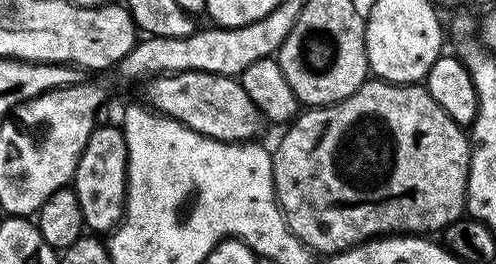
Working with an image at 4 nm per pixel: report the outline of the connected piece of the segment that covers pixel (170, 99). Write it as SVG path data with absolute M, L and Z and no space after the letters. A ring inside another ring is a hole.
M170 72L166 76L153 76L147 81L148 100L155 111L161 116L169 116L185 124L190 130L194 130L199 136L209 136L215 140L229 142L252 142L257 139L262 125L262 117L258 106L250 102L250 94L242 90L239 79L218 74L206 74L205 72Z

